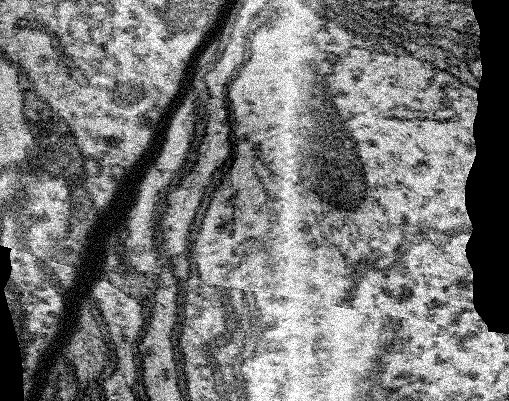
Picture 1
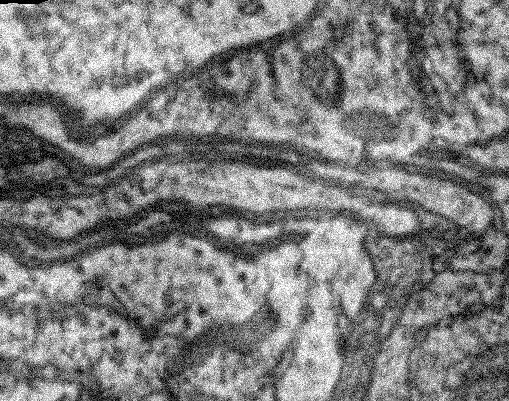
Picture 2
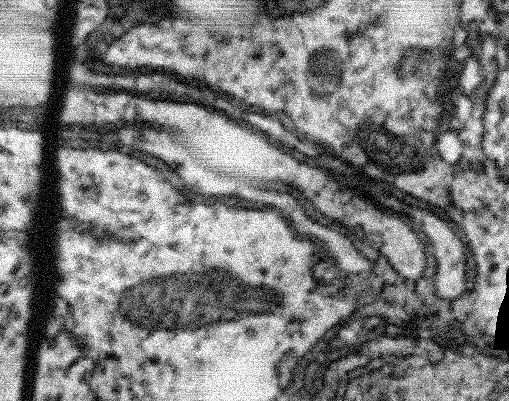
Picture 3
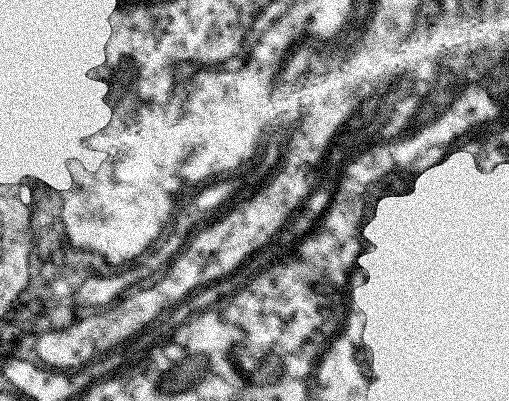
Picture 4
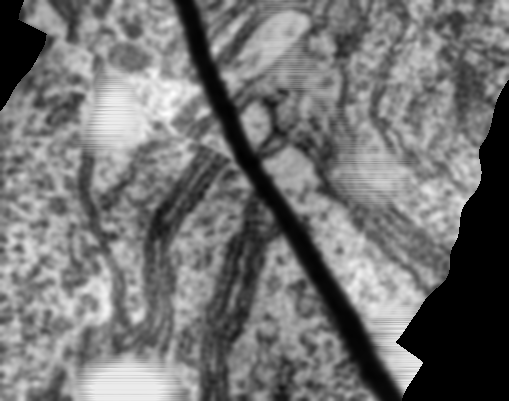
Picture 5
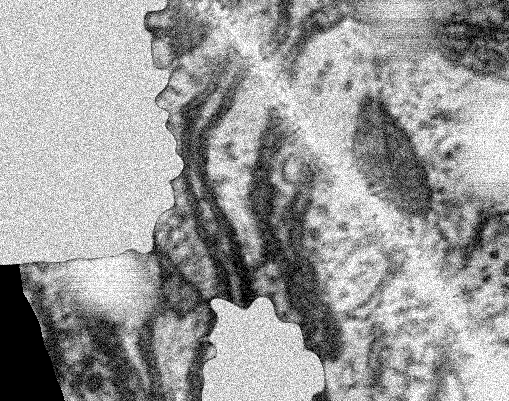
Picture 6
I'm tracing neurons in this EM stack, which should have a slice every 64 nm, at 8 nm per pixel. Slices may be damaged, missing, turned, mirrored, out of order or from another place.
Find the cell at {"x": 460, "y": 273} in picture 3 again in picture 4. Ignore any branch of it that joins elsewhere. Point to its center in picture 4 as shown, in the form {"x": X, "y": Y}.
{"x": 49, "y": 389}

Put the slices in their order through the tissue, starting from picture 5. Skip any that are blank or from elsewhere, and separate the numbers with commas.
5, 2, 4, 6, 3, 1

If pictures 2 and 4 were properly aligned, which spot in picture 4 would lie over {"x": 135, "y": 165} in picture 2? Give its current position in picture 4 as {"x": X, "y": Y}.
{"x": 320, "y": 182}

